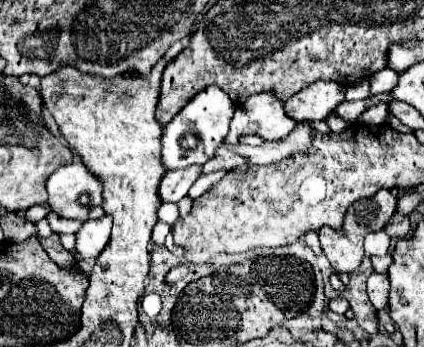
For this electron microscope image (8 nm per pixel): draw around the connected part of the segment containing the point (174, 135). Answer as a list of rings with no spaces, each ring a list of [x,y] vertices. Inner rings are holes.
[[[208,86],[198,96],[194,96],[188,102],[188,106],[182,108],[178,116],[164,126],[162,162],[166,170],[186,168],[192,164],[206,164],[214,156],[214,150],[218,150],[220,142],[226,138],[234,110],[236,110],[234,102],[218,86]],[[186,138],[192,138],[192,140],[186,140]]]

